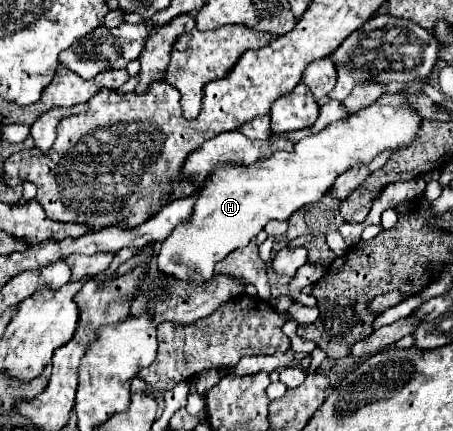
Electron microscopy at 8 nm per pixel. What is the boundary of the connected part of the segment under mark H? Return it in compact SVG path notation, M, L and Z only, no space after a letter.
M421 81L421 83L413 83L405 89L401 89L397 93L383 93L369 107L363 107L357 113L351 113L349 117L331 123L323 131L297 141L293 151L275 151L269 159L255 165L255 169L243 169L237 165L221 165L203 185L189 225L181 225L181 229L175 229L175 233L171 233L171 237L167 237L167 241L161 243L161 251L157 255L159 271L165 275L187 279L187 281L199 281L199 283L209 281L213 277L215 263L225 259L231 251L245 247L267 225L267 221L289 219L291 213L295 213L303 205L317 203L331 189L335 179L341 173L345 173L347 169L371 163L385 149L395 153L395 151L405 149L411 143L415 143L419 139L423 117L409 105L409 97L421 95L423 87L427 87L427 85L431 85L431 83Z

